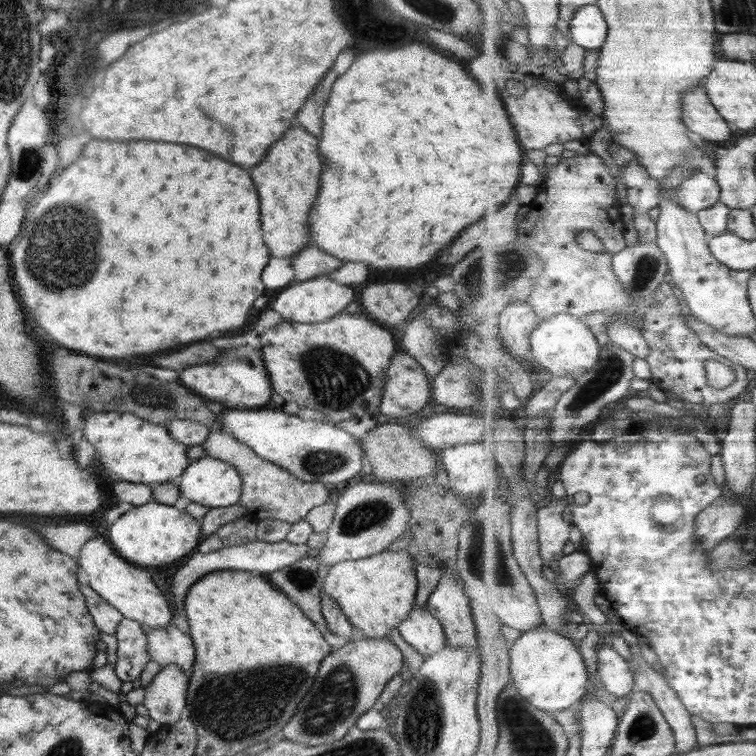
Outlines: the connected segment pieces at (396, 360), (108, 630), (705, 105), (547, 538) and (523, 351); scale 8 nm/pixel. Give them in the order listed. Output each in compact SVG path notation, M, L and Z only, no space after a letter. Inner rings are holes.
M396 352L391 358L389 369L386 373L385 389L377 412L386 414L386 416L394 416L394 419L398 420L396 416L408 416L408 414L414 414L414 412L418 412L418 410L422 410L424 406L427 406L429 400L430 382L428 381L424 368L416 362L413 356Z
M81 569L77 572L77 579L96 627L102 633L115 635L118 624L122 622L123 614L89 587L88 575Z
M706 86L692 89L685 98L685 123L692 132L700 134L705 140L732 140L735 128L727 120L722 118L721 111L716 108ZM696 90L696 92L694 92ZM730 124L730 126L728 126Z
M563 498L562 501L556 499L539 510L541 554L546 562L560 562L566 557L564 548L570 542L570 532L574 527L568 520L564 520L568 504L568 498Z
M528 302L508 305L497 321L498 334L504 339L507 350L525 365L534 363L532 354L532 335L541 324L534 307Z

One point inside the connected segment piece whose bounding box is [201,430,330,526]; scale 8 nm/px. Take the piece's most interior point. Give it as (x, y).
(268, 490)

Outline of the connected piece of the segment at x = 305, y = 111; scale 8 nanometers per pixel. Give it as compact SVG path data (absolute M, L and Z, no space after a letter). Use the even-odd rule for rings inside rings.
M330 70L326 74L326 78L318 84L314 94L308 98L308 102L302 106L298 116L296 116L298 122L304 126L304 130L314 134L316 138L320 138L320 132L322 132L322 110L326 106L326 100L330 96L330 88L332 88L336 78L338 78L338 74L334 70Z

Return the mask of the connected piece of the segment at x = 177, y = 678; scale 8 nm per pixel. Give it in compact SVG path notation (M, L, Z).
M168 665L161 668L161 671L153 678L150 685L145 687L144 706L148 709L149 718L160 722L160 724L172 724L178 722L186 714L186 693L189 675L183 673L178 665Z

